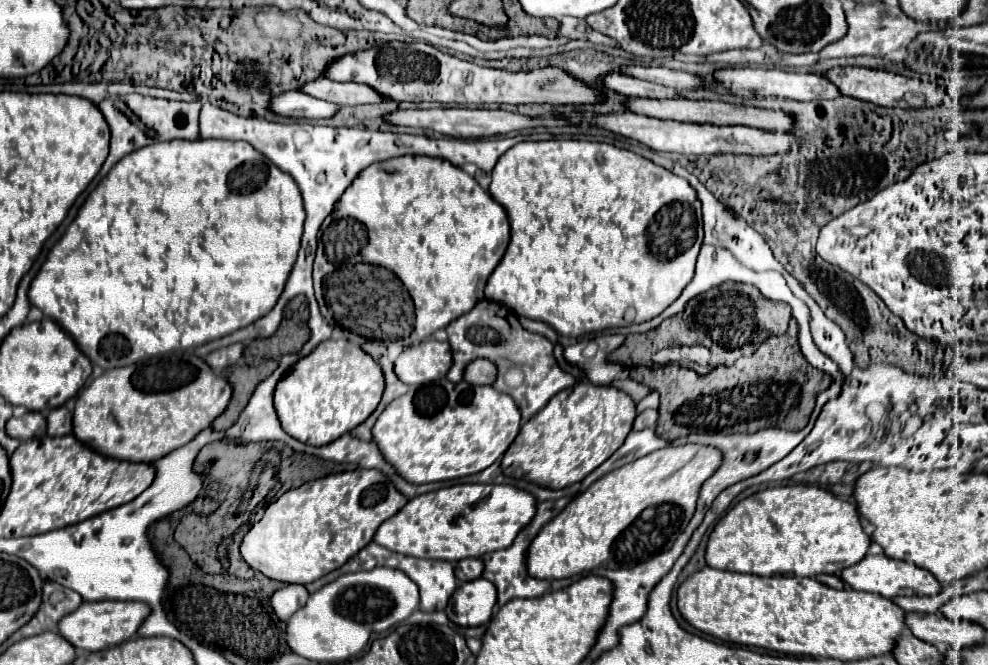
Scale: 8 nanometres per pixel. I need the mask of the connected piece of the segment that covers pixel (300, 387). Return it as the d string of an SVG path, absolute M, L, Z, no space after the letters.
M325 340L279 380L275 410L289 436L311 446L325 446L363 424L381 402L383 390L381 366L361 346L345 340Z

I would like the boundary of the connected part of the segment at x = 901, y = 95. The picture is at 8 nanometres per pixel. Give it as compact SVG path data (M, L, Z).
M833 68L825 72L825 76L841 90L845 96L861 98L867 102L873 102L877 106L897 106L897 108L935 108L933 100L943 100L947 98L947 92L943 92L937 84L933 82L923 82L917 78L907 78L901 74L885 72L885 70L873 70L873 68Z

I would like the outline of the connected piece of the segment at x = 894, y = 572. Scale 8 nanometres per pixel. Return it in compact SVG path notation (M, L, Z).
M867 554L859 564L849 566L841 572L841 580L851 586L853 590L865 590L865 592L877 592L885 598L895 598L895 596L935 596L941 592L941 584L937 578L929 572L923 570L915 564L903 562L903 560L893 560L887 556L871 556Z

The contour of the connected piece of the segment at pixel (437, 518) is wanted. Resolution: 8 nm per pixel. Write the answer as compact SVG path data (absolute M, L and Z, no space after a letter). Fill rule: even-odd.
M457 484L409 500L409 504L401 508L401 512L397 512L393 518L381 524L373 540L393 552L415 558L437 558L447 562L459 562L463 558L481 558L485 552L509 548L517 532L525 528L529 520L533 520L533 512L537 512L535 508L537 508L537 500L533 494L509 484Z

